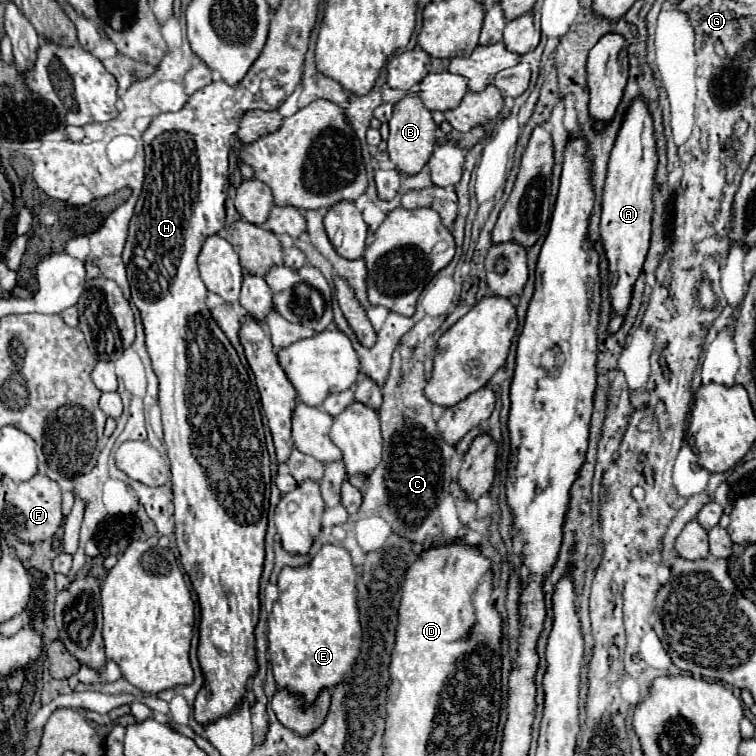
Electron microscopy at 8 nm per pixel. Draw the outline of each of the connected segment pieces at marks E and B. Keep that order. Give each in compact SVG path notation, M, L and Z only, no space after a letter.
M324 544L318 554L300 568L284 566L278 576L280 596L272 606L268 616L268 642L270 642L270 662L276 684L304 696L306 706L310 706L320 690L332 688L344 680L348 670L358 658L360 652L360 620L356 608L356 572L346 548L336 544Z
M408 92L400 102L394 104L394 114L390 118L390 138L388 138L388 154L400 172L416 174L428 162L434 142L436 142L436 122L432 120L432 112L424 106L418 92Z

